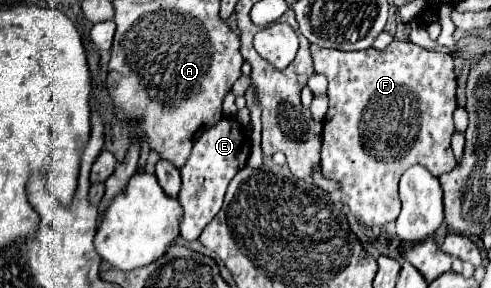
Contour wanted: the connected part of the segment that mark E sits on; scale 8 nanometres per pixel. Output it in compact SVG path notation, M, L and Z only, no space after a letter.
M231 118L219 120L211 130L207 130L193 146L193 152L187 160L187 164L181 168L183 186L179 192L179 202L185 210L185 216L181 220L181 238L187 242L195 242L203 228L217 216L217 210L223 204L225 190L231 182L231 178L245 166L249 156L249 138L241 124Z

